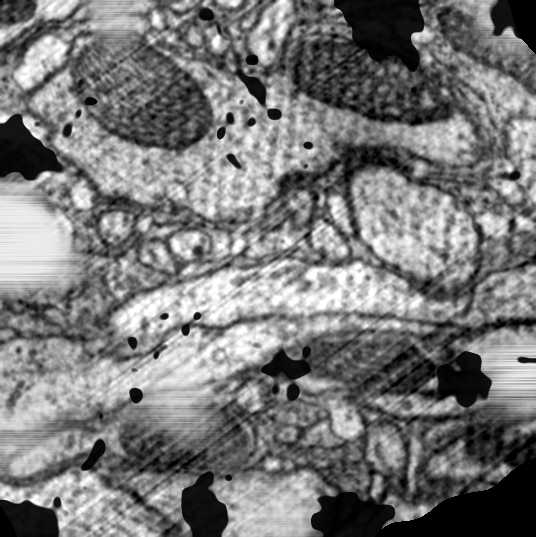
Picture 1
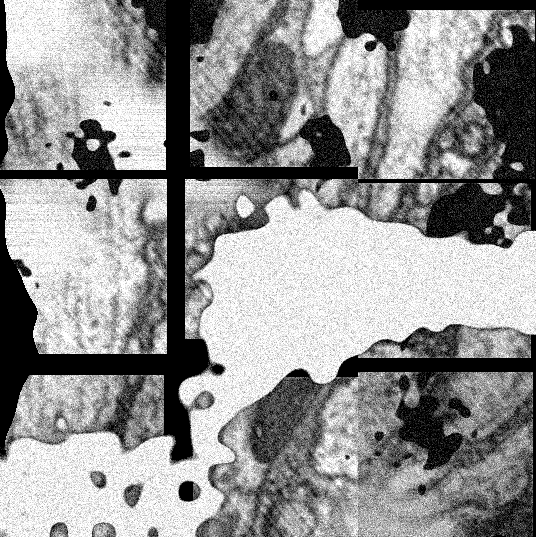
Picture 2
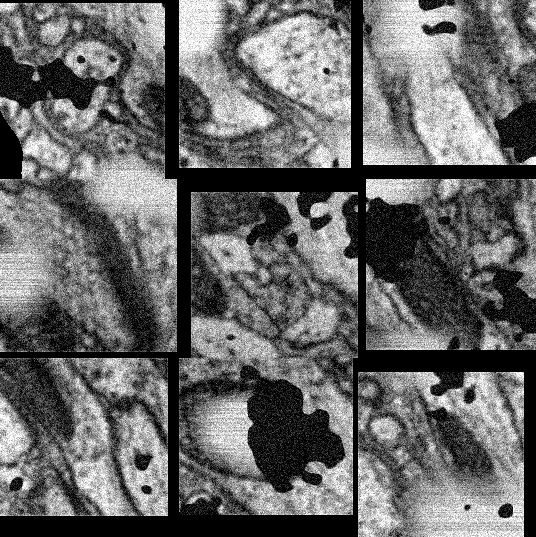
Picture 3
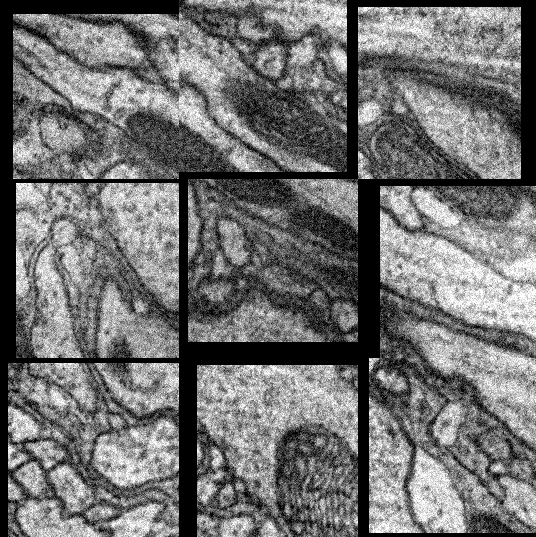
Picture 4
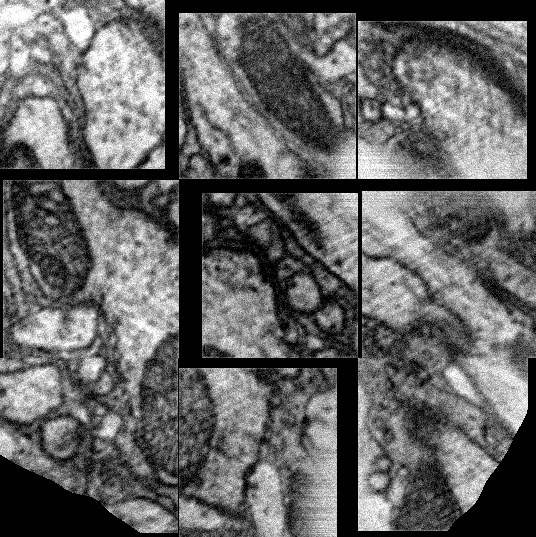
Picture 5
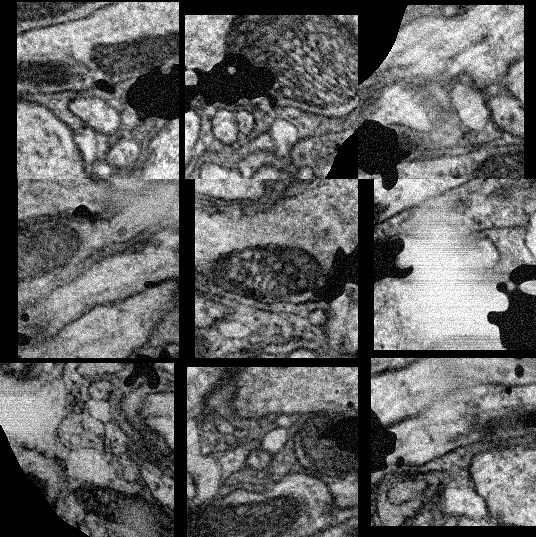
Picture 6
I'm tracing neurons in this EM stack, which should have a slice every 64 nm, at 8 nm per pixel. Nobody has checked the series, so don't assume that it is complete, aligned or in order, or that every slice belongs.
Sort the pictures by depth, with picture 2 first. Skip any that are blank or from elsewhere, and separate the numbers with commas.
2, 4, 3, 6, 5, 1

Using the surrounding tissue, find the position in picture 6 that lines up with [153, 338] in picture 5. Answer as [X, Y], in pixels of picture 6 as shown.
[214, 54]

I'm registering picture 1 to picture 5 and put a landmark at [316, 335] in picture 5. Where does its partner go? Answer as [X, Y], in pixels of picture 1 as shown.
[145, 225]

